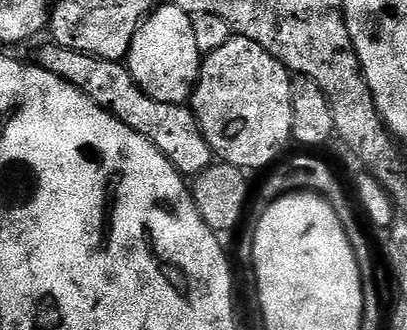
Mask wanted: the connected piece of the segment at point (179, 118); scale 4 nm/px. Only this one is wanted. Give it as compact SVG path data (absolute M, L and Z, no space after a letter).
M48 42L48 47L39 51L38 66L43 67L53 77L61 77L69 85L73 85L81 93L89 96L98 107L118 117L129 129L141 133L183 174L184 177L198 177L204 169L212 166L213 152L209 141L201 133L201 125L197 121L194 110L182 103L162 103L149 97L133 81L122 62L114 63L108 59L98 59L73 49L60 47L58 43Z

